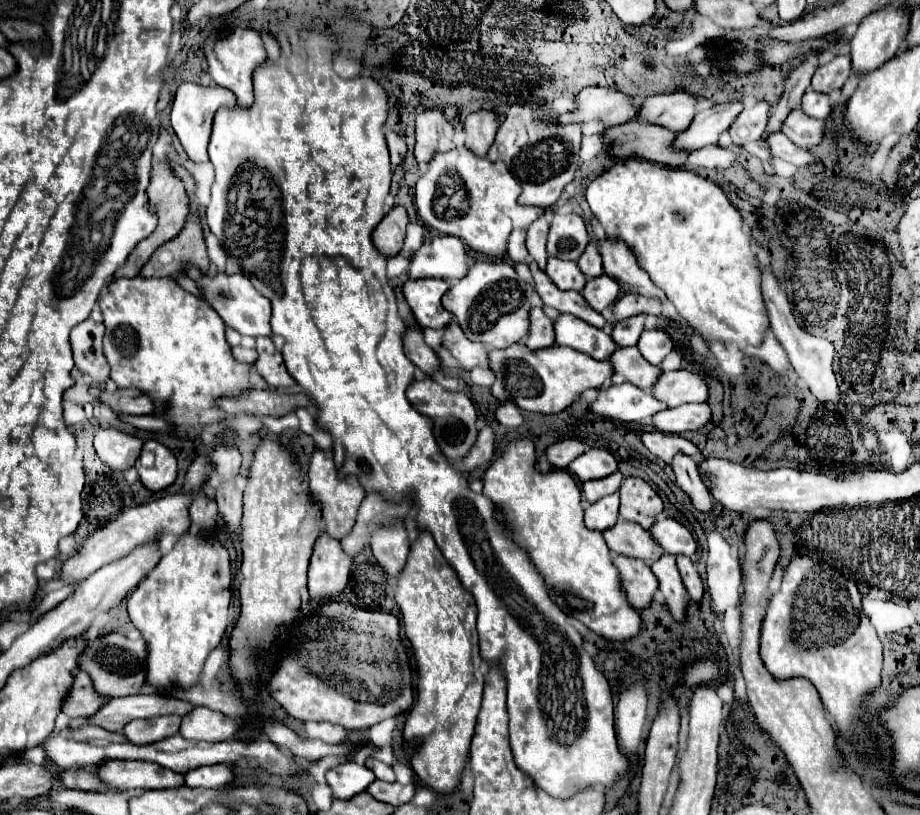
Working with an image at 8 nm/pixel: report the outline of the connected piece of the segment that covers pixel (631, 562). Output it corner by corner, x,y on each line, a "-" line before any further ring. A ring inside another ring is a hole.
614,555
614,565
620,571
628,603
632,603
632,607
636,609
650,607
652,597
658,591
656,575
650,571
650,567
640,559
620,557
620,555

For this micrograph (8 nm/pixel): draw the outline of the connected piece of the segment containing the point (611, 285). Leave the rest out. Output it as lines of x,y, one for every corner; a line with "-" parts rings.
600,275
596,279
590,279
586,281
584,285
584,299
588,301
588,305
594,309
594,311
602,311
606,307
610,307
616,299
618,299
618,293
620,293
620,287
614,279
610,279
608,275

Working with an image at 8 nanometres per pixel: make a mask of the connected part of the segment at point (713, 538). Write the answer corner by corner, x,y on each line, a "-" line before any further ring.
716,531
708,533
706,591
714,615
722,615
728,607
740,605
740,591
742,591
740,563
732,555
730,545

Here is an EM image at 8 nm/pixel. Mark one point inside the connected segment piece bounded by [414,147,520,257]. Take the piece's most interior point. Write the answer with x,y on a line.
485,227

